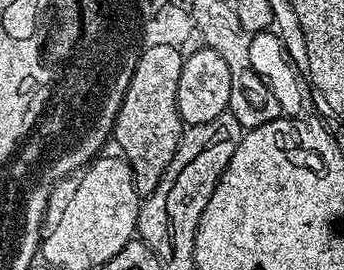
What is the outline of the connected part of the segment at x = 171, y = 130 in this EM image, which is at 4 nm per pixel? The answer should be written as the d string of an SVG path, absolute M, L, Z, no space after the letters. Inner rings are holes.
M152 45L143 50L114 122L113 142L118 142L121 158L134 170L134 188L142 197L149 197L160 185L160 177L164 177L164 169L168 169L182 140L184 124L176 105L176 93L180 89L184 55L179 51L172 45Z

